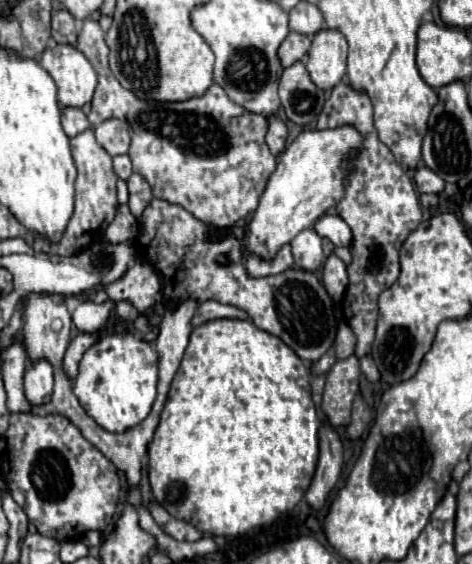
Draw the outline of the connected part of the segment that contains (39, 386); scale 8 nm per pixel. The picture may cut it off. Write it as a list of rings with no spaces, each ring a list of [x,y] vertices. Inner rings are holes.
[[[48,360],[28,362],[24,370],[24,396],[30,404],[44,404],[50,400],[54,388],[54,368]]]

